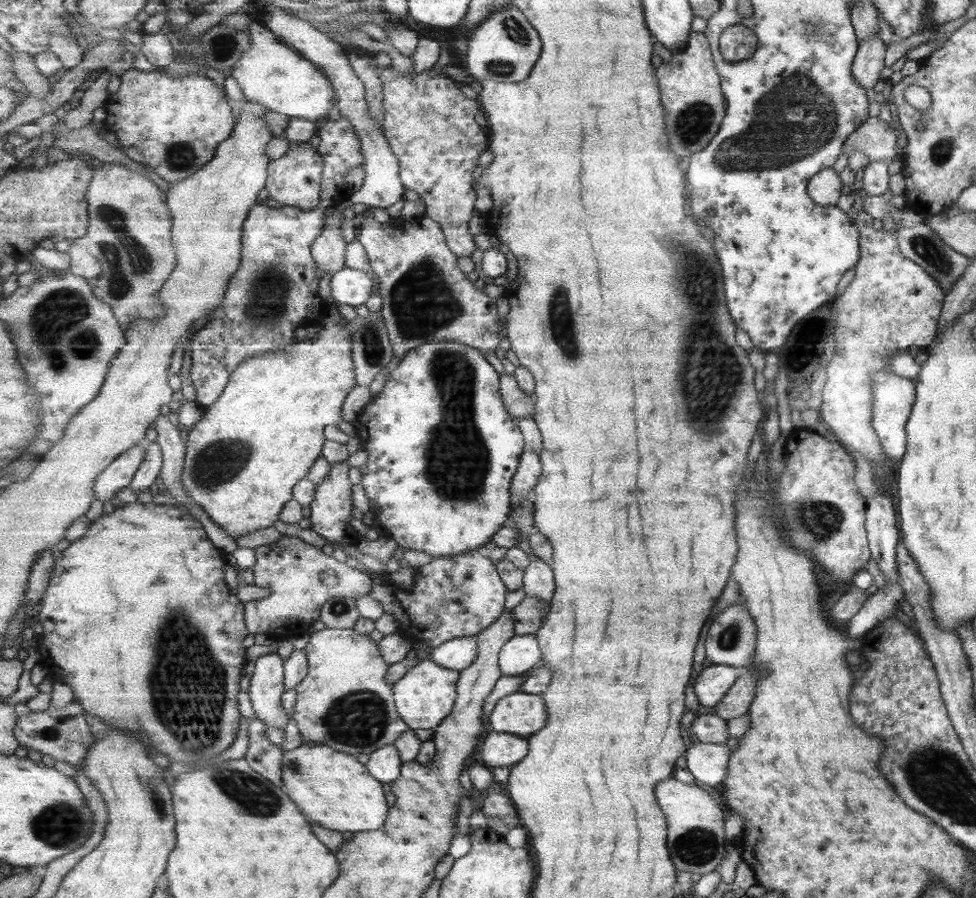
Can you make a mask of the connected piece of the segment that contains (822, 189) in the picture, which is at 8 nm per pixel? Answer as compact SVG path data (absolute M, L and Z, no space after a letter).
M832 167L822 168L808 181L807 194L819 206L835 206L842 195L842 186L842 179Z

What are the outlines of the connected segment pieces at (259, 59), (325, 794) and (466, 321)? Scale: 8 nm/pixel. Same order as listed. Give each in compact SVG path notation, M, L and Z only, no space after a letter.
M254 21L251 35L254 46L242 54L233 74L246 99L288 116L303 117L319 124L326 121L339 101L338 91L329 75L317 63L278 38L264 21Z
M306 744L288 751L284 764L284 790L294 798L306 816L320 826L338 832L372 832L384 828L394 806L390 806L386 788L365 763L352 754L335 750L332 746Z
M370 212L365 216L366 220L362 224L358 238L366 245L371 266L381 282L380 293L384 300L381 313L387 320L396 356L403 359L410 351L422 345L444 340L474 346L482 349L484 353L496 352L502 342L499 325L503 323L506 327L504 318L496 310L498 304L495 304L495 299L488 296L485 288L478 288L476 282L472 282L468 274L460 268L458 256L450 248L442 224L426 215L412 221L394 219L388 223L378 222Z

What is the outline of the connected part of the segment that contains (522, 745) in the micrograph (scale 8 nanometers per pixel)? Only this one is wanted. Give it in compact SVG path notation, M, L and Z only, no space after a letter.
M492 731L486 738L482 757L487 766L513 767L529 756L531 743L527 737Z

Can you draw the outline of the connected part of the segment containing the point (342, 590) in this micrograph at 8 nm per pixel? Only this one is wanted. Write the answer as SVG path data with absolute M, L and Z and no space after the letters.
M283 535L275 543L256 547L256 554L255 584L264 588L269 586L272 592L266 598L246 603L250 633L278 634L286 640L309 633L312 625L321 620L324 605L329 600L336 597L359 599L372 594L374 588L368 574L297 536Z

